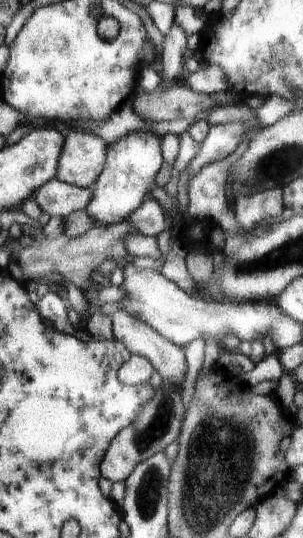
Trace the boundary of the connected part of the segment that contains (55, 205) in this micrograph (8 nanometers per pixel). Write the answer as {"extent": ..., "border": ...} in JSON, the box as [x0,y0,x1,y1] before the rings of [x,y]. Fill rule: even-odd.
{"extent":[37,178,97,219],"border":[[[58,178],[51,180],[39,190],[37,201],[43,212],[65,219],[73,212],[86,210],[92,204],[97,188],[97,184],[84,188]]]}

